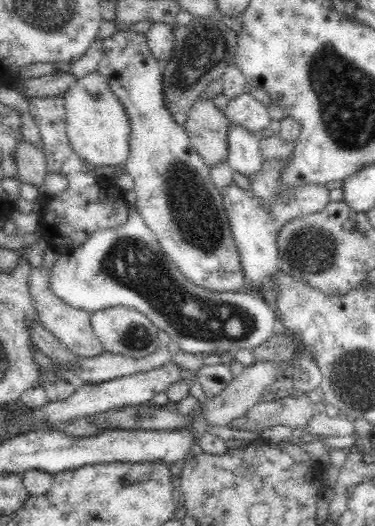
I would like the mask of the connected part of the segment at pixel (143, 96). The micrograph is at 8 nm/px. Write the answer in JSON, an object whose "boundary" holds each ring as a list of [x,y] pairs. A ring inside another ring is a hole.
{"boundary":[[[123,27],[114,32],[110,37],[103,39],[102,51],[99,59],[98,72],[108,82],[108,88],[112,90],[112,93],[116,95],[119,102],[124,106],[126,115],[129,119],[130,124],[130,135],[129,135],[129,154],[126,158],[125,163],[122,165],[121,170],[125,171],[134,180],[133,190],[137,195],[137,202],[135,208],[139,211],[139,214],[144,219],[144,224],[154,233],[164,250],[167,257],[172,260],[178,267],[179,270],[196,285],[206,288],[210,291],[220,292],[238,292],[245,290],[245,281],[243,269],[240,263],[240,256],[238,248],[236,247],[231,226],[229,225],[228,214],[224,209],[224,202],[220,189],[218,189],[212,180],[210,175],[210,167],[206,165],[206,162],[202,159],[202,156],[191,146],[188,132],[185,130],[185,126],[176,124],[174,117],[170,115],[170,110],[164,102],[164,87],[163,78],[160,71],[157,59],[152,55],[150,48],[148,48],[147,39],[145,34],[138,33],[132,29],[132,27]]]}

